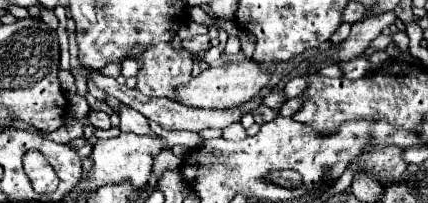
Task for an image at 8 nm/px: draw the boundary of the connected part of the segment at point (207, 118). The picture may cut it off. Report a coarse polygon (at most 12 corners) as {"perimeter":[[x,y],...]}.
{"perimeter":[[89,73],[97,87],[169,131],[225,129],[263,105],[199,109],[145,97],[117,79]]}

